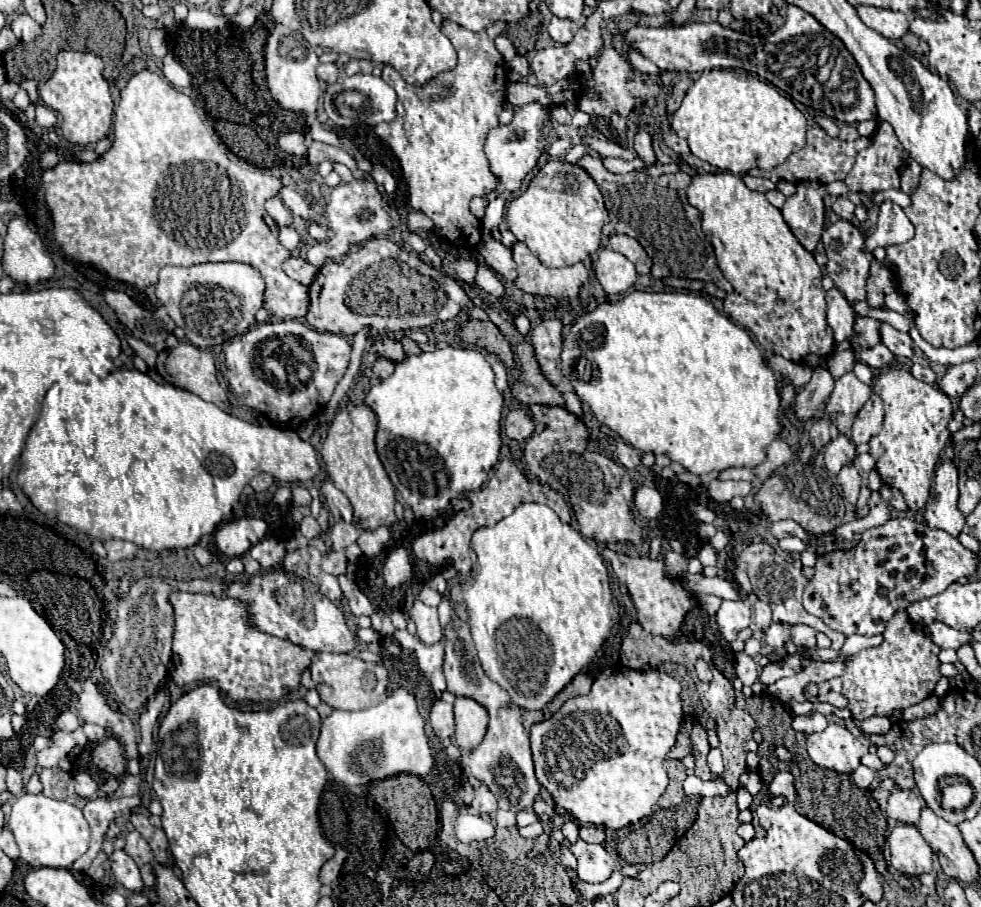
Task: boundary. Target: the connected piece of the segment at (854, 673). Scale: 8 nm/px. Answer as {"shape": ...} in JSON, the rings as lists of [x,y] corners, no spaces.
{"shape":[[[898,612],[884,630],[884,642],[876,648],[866,648],[852,656],[848,670],[829,682],[808,684],[806,690],[811,695],[825,694],[831,690],[840,692],[848,700],[848,710],[856,720],[866,720],[870,716],[890,716],[894,710],[906,710],[908,706],[928,698],[940,680],[940,648],[932,644],[924,632],[914,630],[906,612]]]}

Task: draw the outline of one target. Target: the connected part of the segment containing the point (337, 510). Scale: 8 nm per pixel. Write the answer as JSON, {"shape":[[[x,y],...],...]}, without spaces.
{"shape":[[[324,480],[320,484],[320,492],[322,492],[322,498],[326,502],[326,508],[334,514],[334,518],[342,518],[346,522],[352,522],[352,506],[348,502],[348,498],[334,486],[334,482],[330,480]]]}

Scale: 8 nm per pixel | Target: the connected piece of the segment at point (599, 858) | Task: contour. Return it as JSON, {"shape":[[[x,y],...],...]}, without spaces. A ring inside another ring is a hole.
{"shape":[[[578,840],[570,848],[578,860],[578,878],[590,884],[600,884],[610,878],[610,874],[616,870],[614,858],[608,854],[608,850],[602,844],[588,844],[584,840]]]}

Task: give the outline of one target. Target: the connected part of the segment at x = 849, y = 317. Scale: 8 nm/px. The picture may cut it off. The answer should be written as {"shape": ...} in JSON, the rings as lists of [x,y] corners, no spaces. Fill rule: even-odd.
{"shape":[[[832,288],[826,292],[826,318],[828,318],[828,326],[834,332],[834,340],[842,342],[848,340],[850,334],[854,332],[854,320],[856,320],[856,312],[852,310],[850,302],[842,296],[842,292],[838,288]]]}

